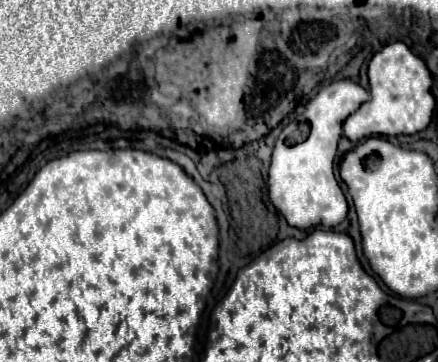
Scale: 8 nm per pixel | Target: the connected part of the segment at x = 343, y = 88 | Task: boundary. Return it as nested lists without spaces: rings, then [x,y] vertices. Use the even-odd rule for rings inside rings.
[[[350,78],[333,81],[322,87],[305,105],[304,113],[290,123],[296,128],[299,122],[310,124],[310,134],[304,142],[288,146],[285,140],[292,131],[282,129],[275,142],[270,170],[268,170],[268,190],[270,200],[276,210],[296,228],[334,228],[348,214],[348,202],[334,178],[334,156],[338,150],[338,140],[342,136],[344,120],[360,108],[370,98],[370,94]]]

